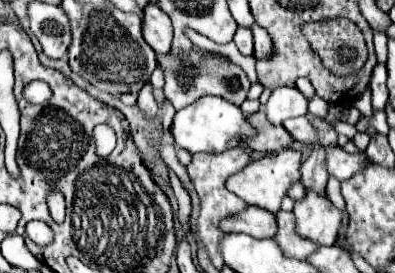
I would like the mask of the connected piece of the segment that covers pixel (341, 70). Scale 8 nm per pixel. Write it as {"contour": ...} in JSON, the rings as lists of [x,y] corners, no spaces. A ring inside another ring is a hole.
{"contour":[[[346,18],[336,20],[320,20],[304,24],[304,36],[322,58],[324,66],[330,68],[334,74],[350,74],[366,62],[366,44],[360,30]],[[340,48],[352,48],[356,52],[356,64],[342,64],[338,58]]]}

